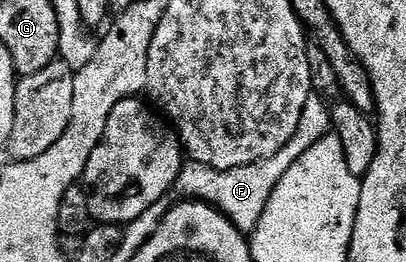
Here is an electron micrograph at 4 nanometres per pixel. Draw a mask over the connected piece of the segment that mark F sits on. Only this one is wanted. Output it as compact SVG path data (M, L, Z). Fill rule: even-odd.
M317 93L306 101L303 108L298 131L291 137L286 147L282 147L273 156L256 160L254 163L244 164L242 167L218 169L208 164L193 162L185 165L176 180L175 194L184 199L204 201L215 206L220 212L226 214L235 223L240 233L250 235L261 221L262 211L273 194L274 187L278 185L286 171L302 157L318 141L331 130L331 106L329 102Z

